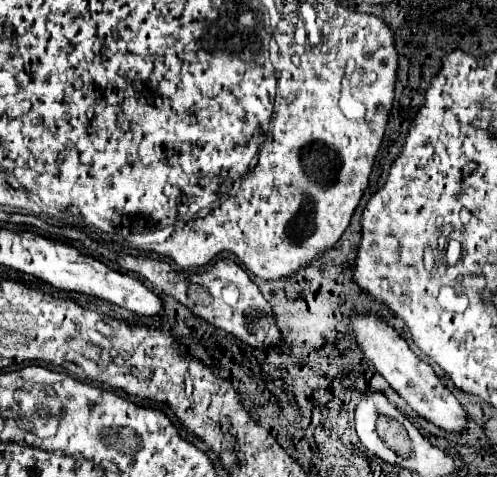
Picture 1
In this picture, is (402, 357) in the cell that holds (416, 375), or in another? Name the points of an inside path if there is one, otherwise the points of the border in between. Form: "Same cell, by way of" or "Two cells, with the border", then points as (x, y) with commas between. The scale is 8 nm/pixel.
Same cell, by way of (407, 366)

